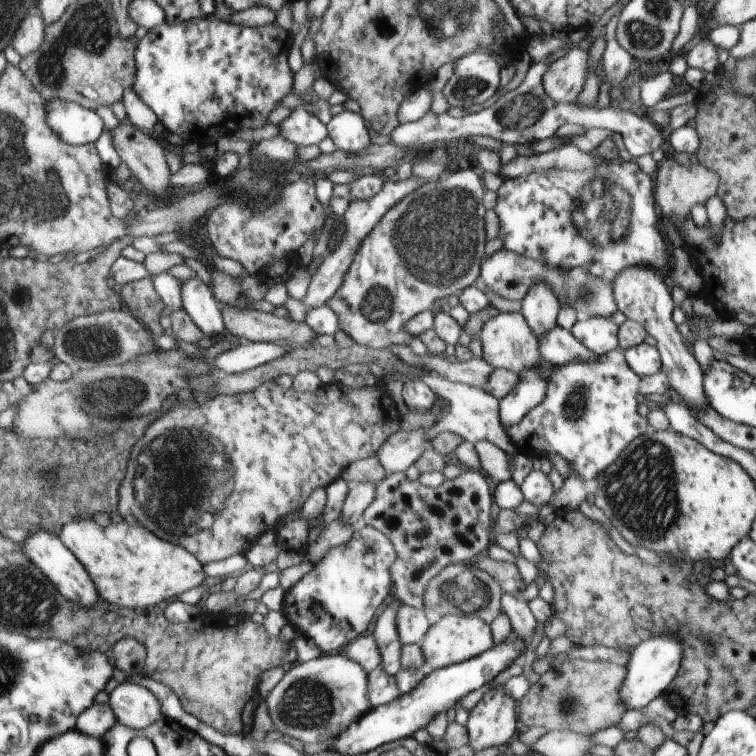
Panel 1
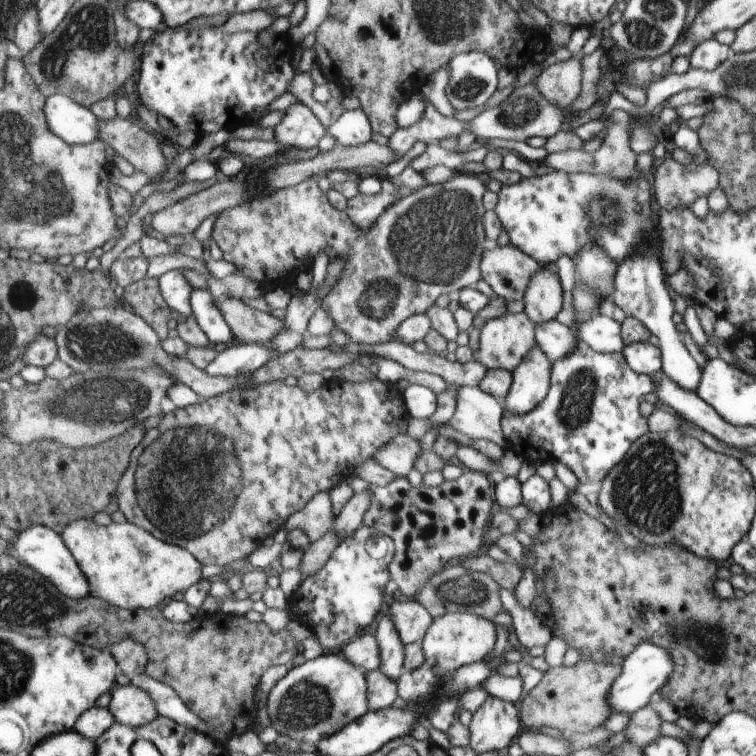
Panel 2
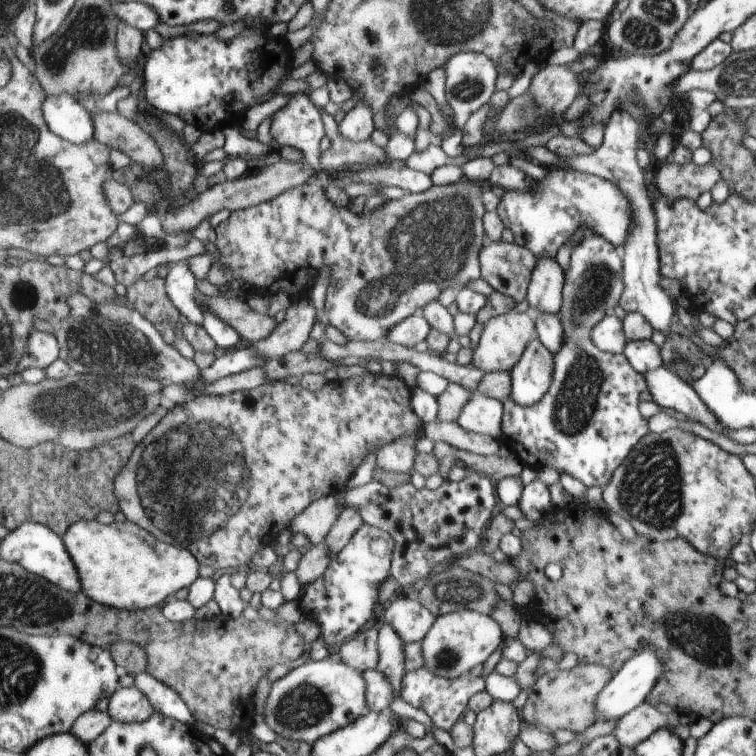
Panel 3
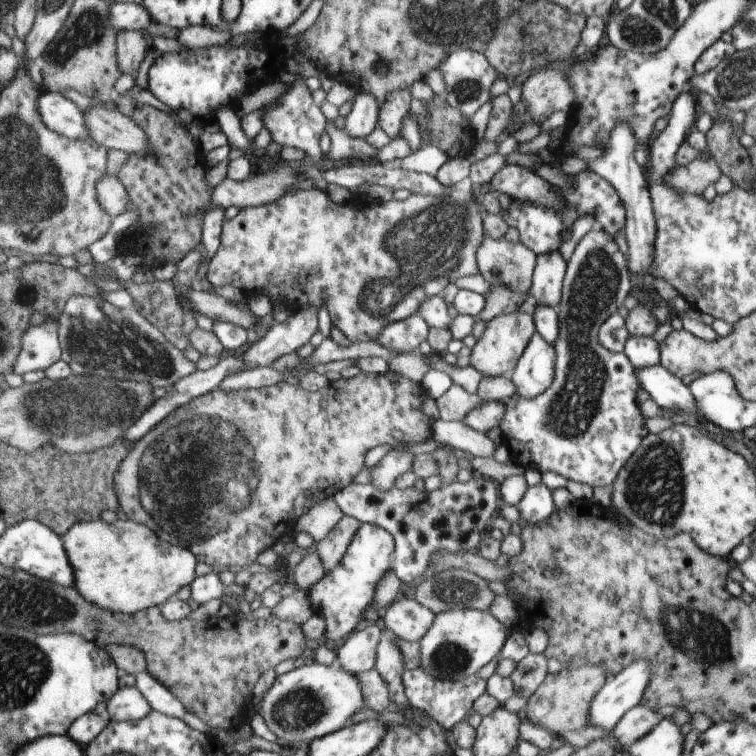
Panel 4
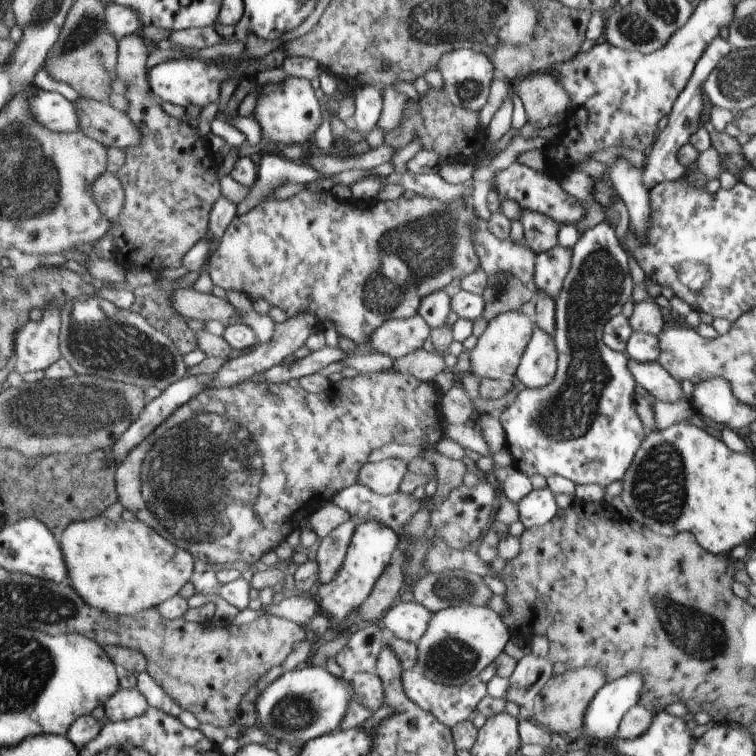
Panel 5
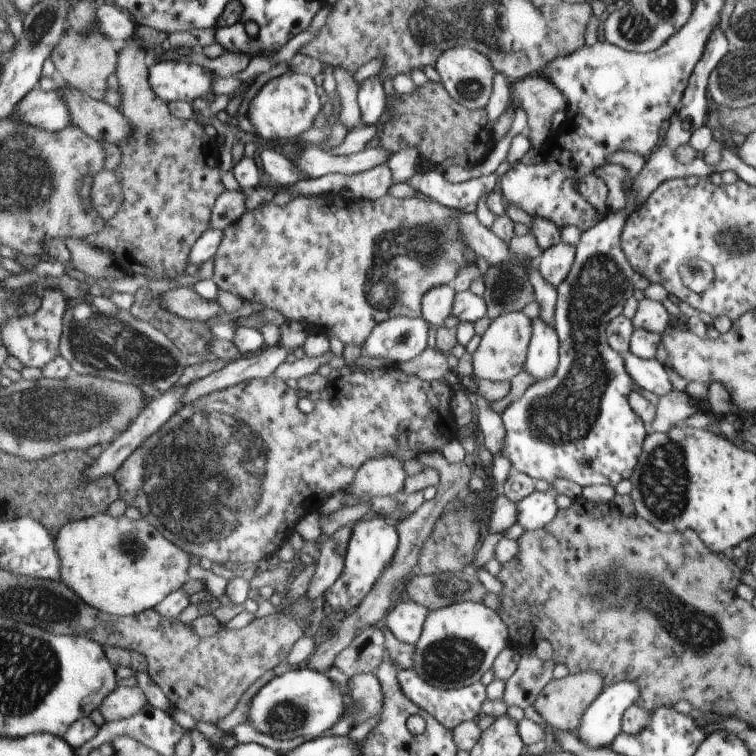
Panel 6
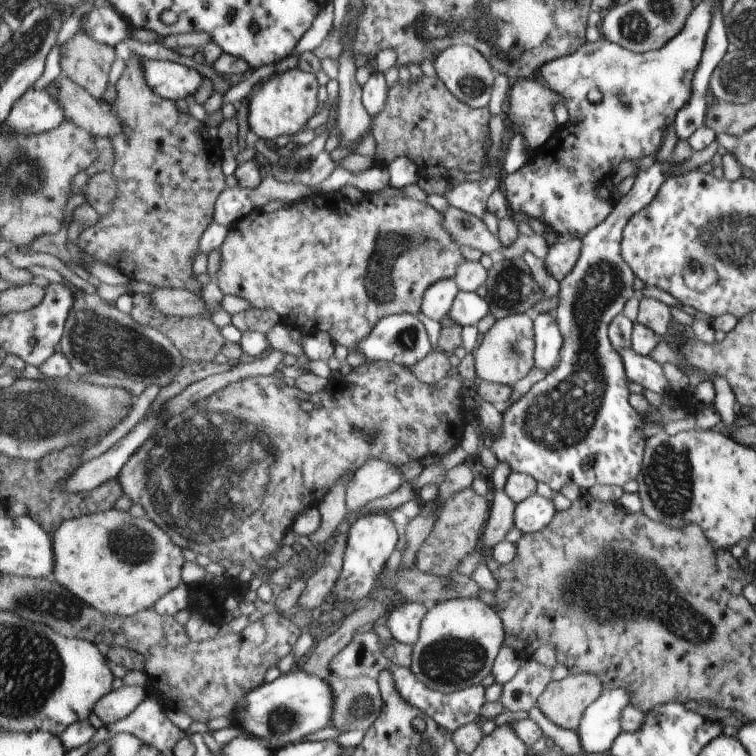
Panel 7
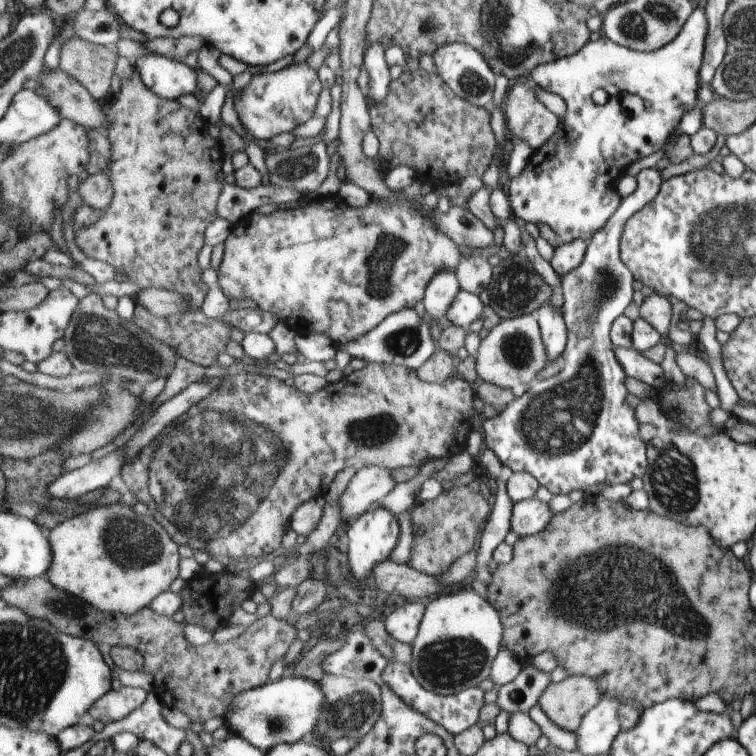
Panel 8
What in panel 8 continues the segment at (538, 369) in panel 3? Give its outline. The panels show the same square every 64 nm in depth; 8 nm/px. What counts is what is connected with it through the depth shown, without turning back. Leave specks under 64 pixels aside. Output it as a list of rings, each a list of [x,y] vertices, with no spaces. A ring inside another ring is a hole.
[[[548,301],[539,308],[535,315],[541,324],[542,337],[545,338],[546,363],[557,360],[568,342],[568,328],[562,318],[562,312]]]

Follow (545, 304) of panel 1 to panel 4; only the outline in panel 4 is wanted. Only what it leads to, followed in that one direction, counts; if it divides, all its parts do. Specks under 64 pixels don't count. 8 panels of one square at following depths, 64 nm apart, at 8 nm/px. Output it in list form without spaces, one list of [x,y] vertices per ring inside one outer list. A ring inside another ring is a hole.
[[[560,250],[545,255],[537,255],[537,266],[533,272],[533,284],[528,293],[536,298],[537,304],[548,304],[557,309],[562,298],[563,278],[567,262]]]

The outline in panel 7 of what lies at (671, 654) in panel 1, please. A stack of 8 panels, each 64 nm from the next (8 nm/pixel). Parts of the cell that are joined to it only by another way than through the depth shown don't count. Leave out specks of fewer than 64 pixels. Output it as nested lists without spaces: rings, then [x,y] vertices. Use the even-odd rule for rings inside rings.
[[[626,688],[603,690],[600,698],[585,711],[580,726],[575,730],[580,739],[580,746],[586,754],[603,754],[611,750],[614,739],[621,733],[622,710],[630,703],[630,692]]]

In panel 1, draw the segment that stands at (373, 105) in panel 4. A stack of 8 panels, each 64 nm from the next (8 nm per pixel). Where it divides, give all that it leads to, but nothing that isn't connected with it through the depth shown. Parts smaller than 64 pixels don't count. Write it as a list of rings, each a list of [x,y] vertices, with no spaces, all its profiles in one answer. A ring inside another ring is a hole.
[[[346,109],[335,116],[328,126],[329,136],[344,153],[356,155],[371,146],[370,128],[360,113]]]

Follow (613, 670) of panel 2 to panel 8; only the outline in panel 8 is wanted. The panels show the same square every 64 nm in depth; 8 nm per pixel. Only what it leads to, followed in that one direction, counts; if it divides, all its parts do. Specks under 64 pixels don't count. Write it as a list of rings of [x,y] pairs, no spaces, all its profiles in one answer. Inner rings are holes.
[[[572,675],[558,683],[548,683],[537,704],[556,726],[576,732],[602,695],[600,683],[593,677]]]

